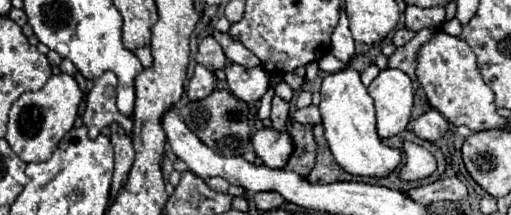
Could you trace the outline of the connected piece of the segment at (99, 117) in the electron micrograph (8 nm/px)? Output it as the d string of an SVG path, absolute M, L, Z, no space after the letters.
M104 72L98 80L94 80L94 88L88 94L88 106L82 116L82 122L88 126L88 132L100 132L104 126L112 122L120 124L128 136L132 134L132 120L122 116L116 108L116 76L112 72Z

